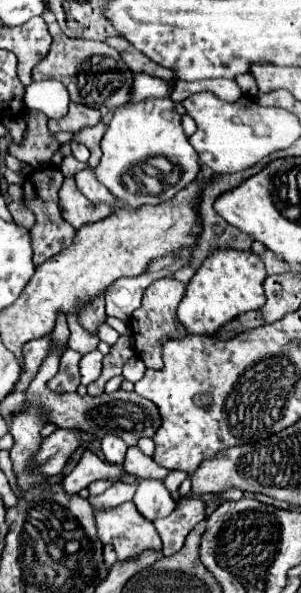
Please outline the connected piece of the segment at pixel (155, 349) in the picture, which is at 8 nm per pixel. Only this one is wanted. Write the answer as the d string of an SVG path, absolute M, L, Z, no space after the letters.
M164 277L164 279L158 279L154 281L146 291L144 291L144 297L142 297L142 305L132 313L132 319L130 319L130 325L132 325L132 333L134 333L134 339L136 339L136 345L134 345L134 351L138 355L138 359L148 367L148 369L160 369L162 367L162 353L160 353L160 347L166 339L172 339L172 337L184 337L186 331L182 329L182 325L178 323L176 319L176 307L180 303L180 299L184 297L186 293L186 285L176 281L174 277Z

